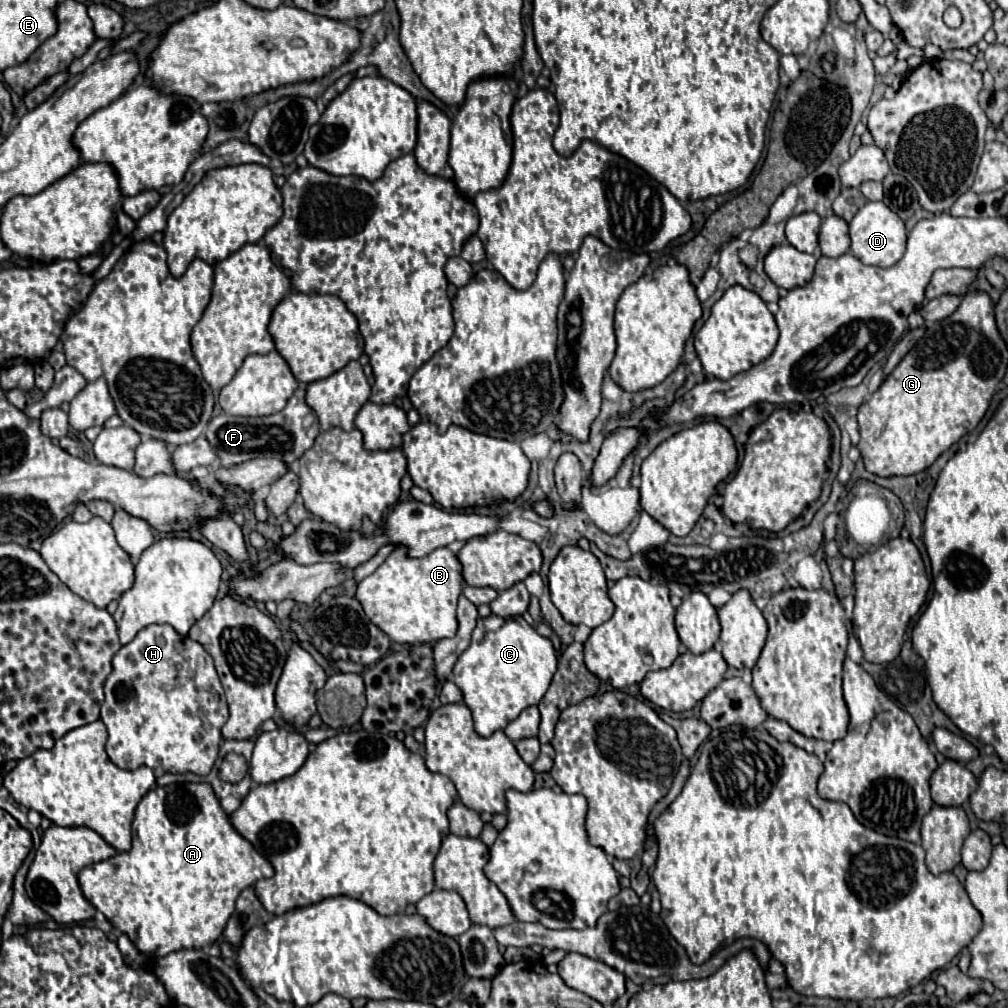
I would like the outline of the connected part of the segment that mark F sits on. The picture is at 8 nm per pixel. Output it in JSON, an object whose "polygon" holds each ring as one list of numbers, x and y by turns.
{"polygon":[[297,389,293,397,289,399,287,407,275,415,267,417,233,417,227,413,221,413,213,417,207,425,205,437,211,443,213,451,219,455,221,465,229,467,235,463,243,463,255,457,273,457,281,459,285,463,295,463,301,459,301,455,313,447,315,437,319,435,319,421,315,411,305,403,305,389]]}

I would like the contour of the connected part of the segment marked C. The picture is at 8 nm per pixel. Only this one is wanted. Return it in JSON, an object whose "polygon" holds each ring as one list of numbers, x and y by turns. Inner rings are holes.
{"polygon":[[491,613,489,617,477,619,471,645,459,655,453,667,453,681,461,689,465,705,473,713,475,731,481,737,489,737,497,729,505,729,507,723,511,723,523,709,527,709,529,705,537,705,541,701,555,675,555,669,557,669,557,653,547,637,541,637,521,615,499,617]]}

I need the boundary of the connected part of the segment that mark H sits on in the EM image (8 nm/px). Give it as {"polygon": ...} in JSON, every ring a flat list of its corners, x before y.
{"polygon":[[149,625,149,627,143,627,133,641,129,641,127,645,123,645,111,659,111,675,107,677,105,681,105,701,101,705,101,721,107,725,107,731,109,731,109,739,107,739,107,755,109,759,121,767,121,769,137,769,143,765,152,769,163,767,165,771,169,773,195,773,195,775,207,775,217,759,217,753,219,753,219,745,221,745,221,727,225,725,227,717,229,717,229,711,227,711,227,701,225,701,225,693,223,693,223,685,219,681,219,675,215,671,215,665,213,665,213,659,211,655,203,649,201,643,189,639,189,637,183,637,179,635,173,627,169,625]]}

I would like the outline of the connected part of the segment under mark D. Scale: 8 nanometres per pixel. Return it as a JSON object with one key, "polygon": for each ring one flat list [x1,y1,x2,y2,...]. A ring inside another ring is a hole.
{"polygon":[[883,201,865,203,849,223,849,233,851,233,851,253,865,265,891,267,905,253,905,241,907,241,905,223,897,213,889,211,889,207,885,207]]}

